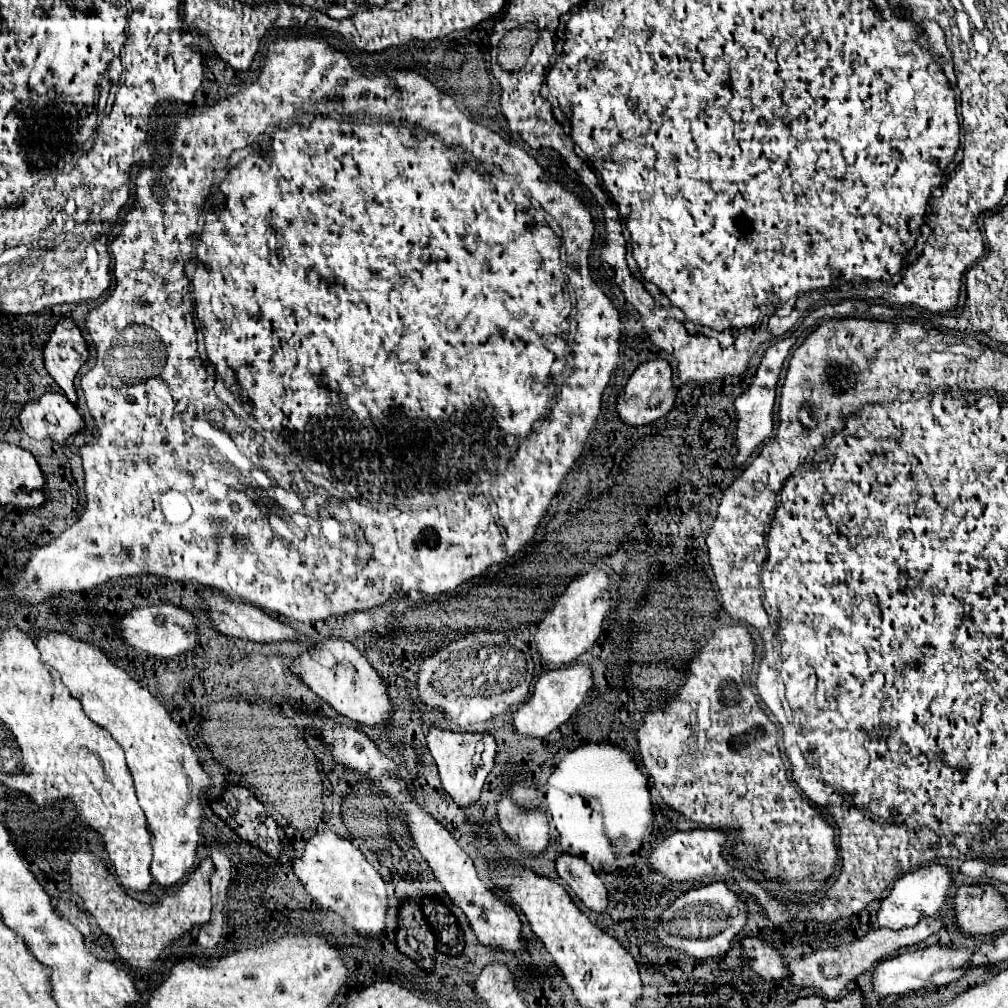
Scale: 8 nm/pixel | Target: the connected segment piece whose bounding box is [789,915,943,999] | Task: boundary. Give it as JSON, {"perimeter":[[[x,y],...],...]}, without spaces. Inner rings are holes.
{"perimeter":[[[941,915],[923,917],[923,921],[919,921],[917,925],[907,927],[907,929],[897,929],[897,931],[883,929],[883,927],[873,927],[853,943],[839,945],[839,947],[833,947],[833,949],[821,949],[821,951],[815,951],[813,955],[809,955],[805,959],[791,961],[789,963],[791,979],[793,979],[795,985],[807,985],[807,987],[821,989],[827,999],[837,999],[847,989],[847,985],[857,979],[857,975],[869,971],[881,959],[885,959],[889,955],[895,955],[899,949],[913,947],[913,945],[925,941],[929,935],[939,933],[941,927],[943,927],[943,917]]]}

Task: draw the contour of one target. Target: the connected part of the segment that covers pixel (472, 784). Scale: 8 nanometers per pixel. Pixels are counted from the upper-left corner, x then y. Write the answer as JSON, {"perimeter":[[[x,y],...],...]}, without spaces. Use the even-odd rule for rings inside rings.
{"perimeter":[[[431,725],[427,733],[427,745],[439,767],[443,789],[453,797],[453,801],[461,809],[473,805],[483,789],[485,777],[495,767],[495,755],[499,747],[499,741],[495,739],[495,735],[493,733],[457,733],[457,731]]]}

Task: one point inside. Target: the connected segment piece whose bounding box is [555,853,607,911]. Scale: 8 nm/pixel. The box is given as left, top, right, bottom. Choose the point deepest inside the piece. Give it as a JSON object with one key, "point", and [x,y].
{"point":[576,872]}

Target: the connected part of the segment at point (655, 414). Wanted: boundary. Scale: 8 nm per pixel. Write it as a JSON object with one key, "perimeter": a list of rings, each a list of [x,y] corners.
{"perimeter":[[[653,359],[653,361],[645,361],[641,363],[635,373],[631,375],[631,379],[627,381],[625,391],[619,395],[617,399],[617,411],[619,417],[633,427],[639,425],[649,425],[659,417],[665,417],[677,399],[677,389],[673,385],[673,371],[667,359]]]}

